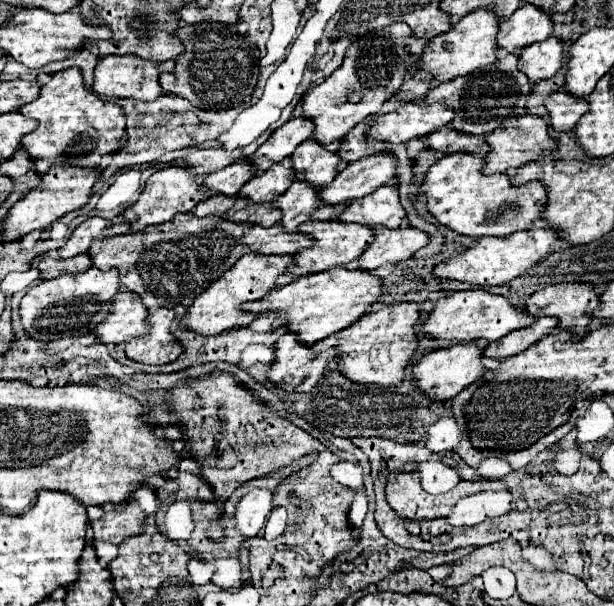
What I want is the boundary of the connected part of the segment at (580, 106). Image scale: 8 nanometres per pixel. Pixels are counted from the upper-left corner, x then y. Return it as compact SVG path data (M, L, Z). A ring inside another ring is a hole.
M553 92L545 98L545 108L551 118L551 126L555 130L573 130L579 118L587 112L589 102L585 98L577 98L569 92Z

